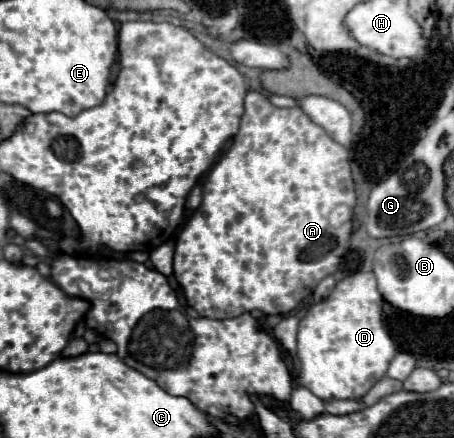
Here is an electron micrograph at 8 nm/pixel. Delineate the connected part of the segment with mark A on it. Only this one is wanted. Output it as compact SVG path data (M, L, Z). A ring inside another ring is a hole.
M247 92L245 114L241 118L241 128L239 128L237 136L233 138L233 146L207 174L207 180L203 184L203 202L177 236L173 274L175 274L177 282L183 286L189 306L193 310L197 310L199 316L219 318L219 320L241 316L243 312L251 312L251 310L261 310L263 314L289 314L289 312L293 312L299 306L299 302L303 298L307 298L325 276L331 276L337 272L339 262L349 248L349 238L353 232L353 214L351 212L353 212L355 200L357 200L357 196L355 196L355 184L351 178L347 148L337 144L331 136L327 136L327 132L321 126L313 124L303 114L301 108L275 108L263 94ZM333 210L349 210L349 220L343 224L335 224L335 218L331 218Z

